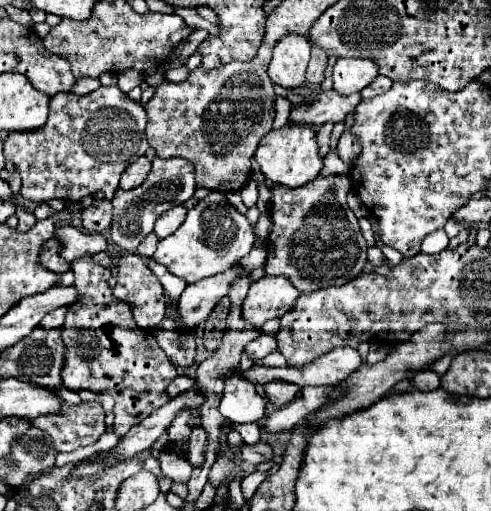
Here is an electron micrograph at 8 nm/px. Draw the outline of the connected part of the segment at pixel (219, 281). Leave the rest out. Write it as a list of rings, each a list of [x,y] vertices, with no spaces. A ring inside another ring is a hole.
[[[231,268],[225,274],[217,274],[211,278],[203,278],[199,282],[187,284],[185,292],[179,298],[179,318],[185,326],[195,326],[203,320],[207,320],[207,316],[217,308],[217,304],[221,302],[221,298],[225,298],[229,294],[231,284],[235,282],[235,278],[239,276],[249,276],[251,282],[259,280],[265,276],[265,268],[257,268],[253,272],[245,270],[245,268]]]

